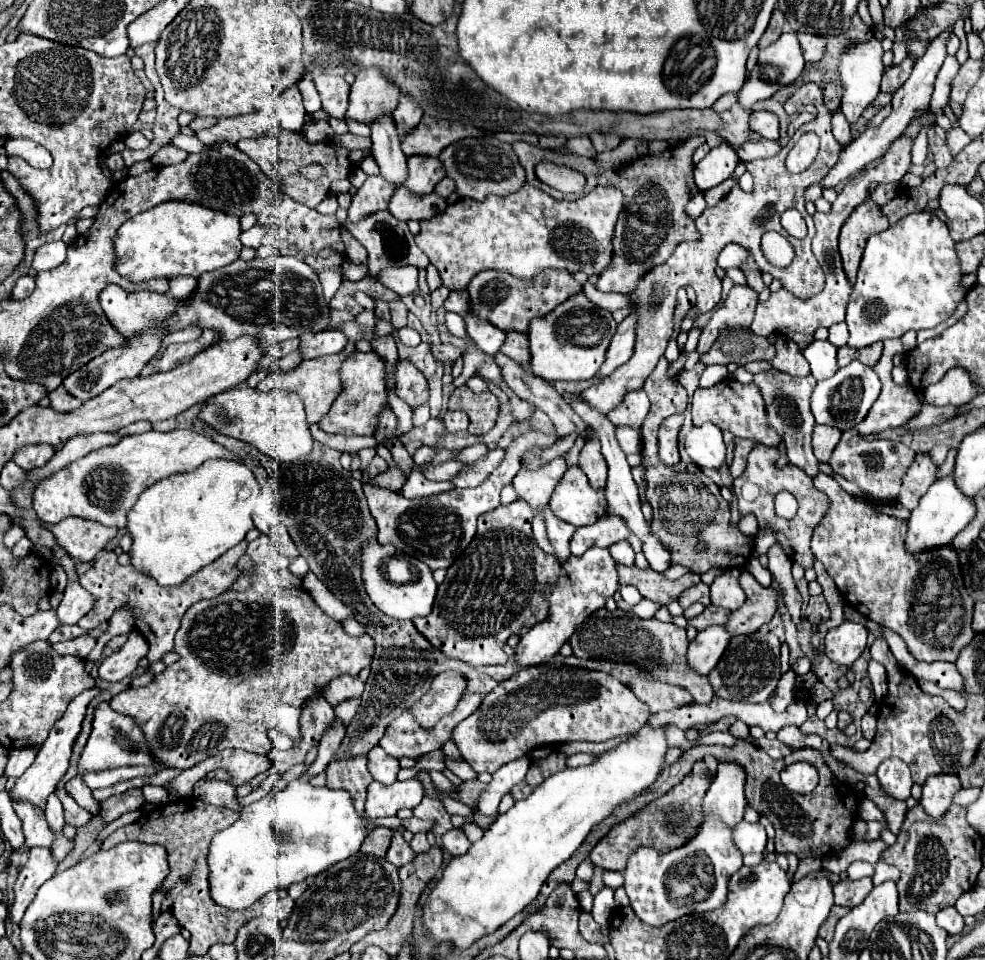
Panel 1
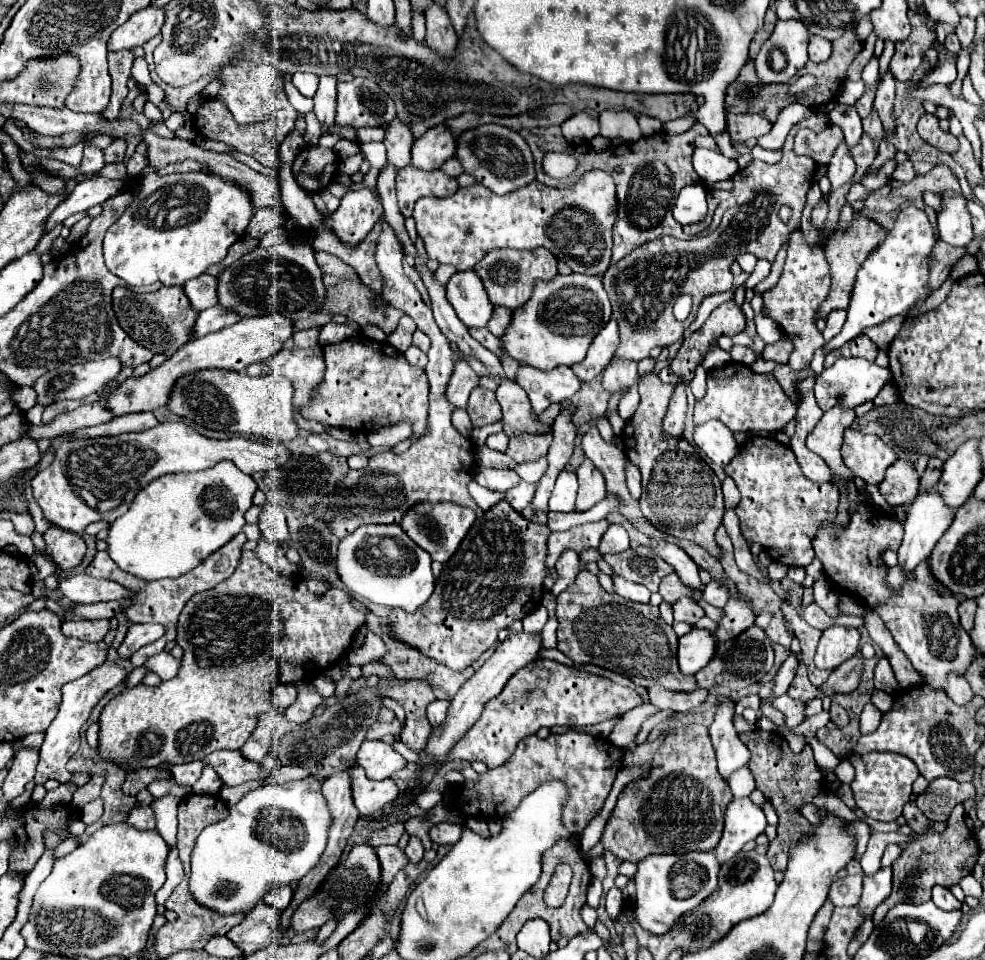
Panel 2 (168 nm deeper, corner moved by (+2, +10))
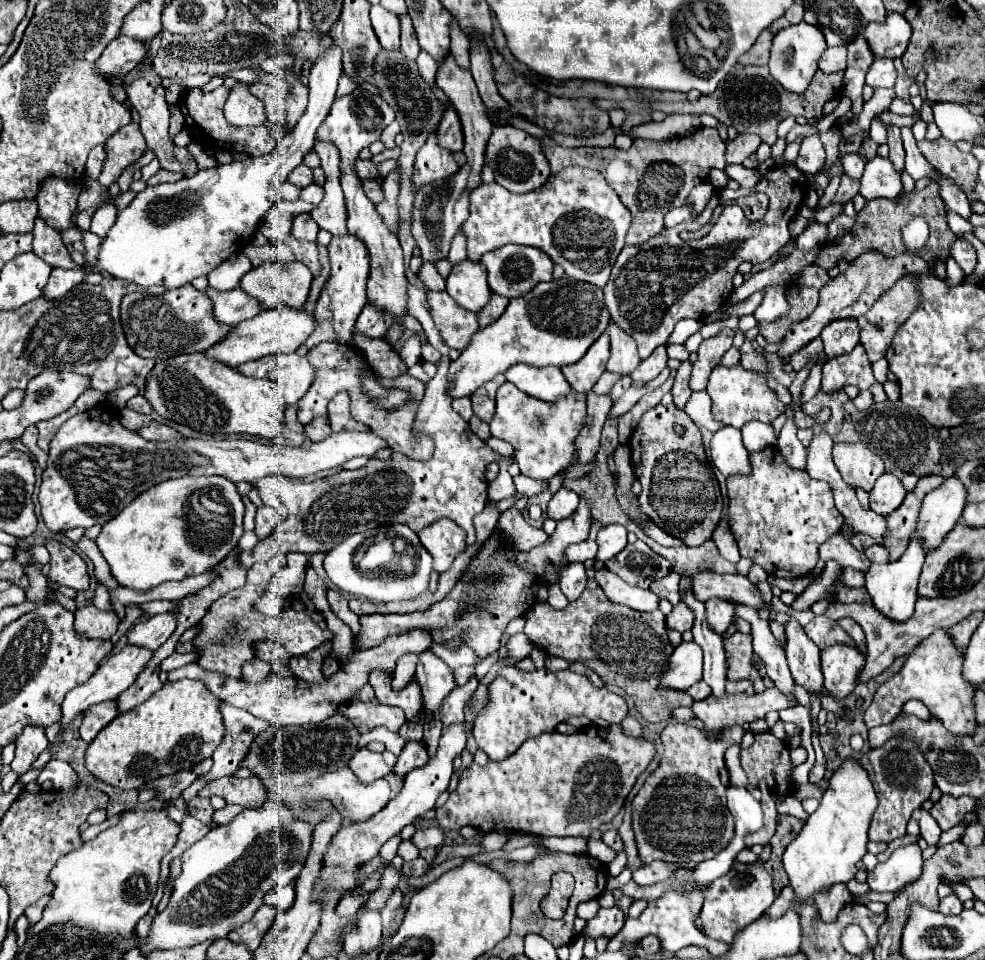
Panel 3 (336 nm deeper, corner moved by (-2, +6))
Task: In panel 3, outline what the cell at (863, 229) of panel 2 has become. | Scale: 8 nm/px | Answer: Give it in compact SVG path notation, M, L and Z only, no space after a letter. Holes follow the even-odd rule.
M868 251L864 255L860 255L856 261L852 261L848 265L848 269L844 273L840 273L836 279L830 279L830 283L820 291L820 301L818 307L800 323L792 325L792 329L788 329L788 333L782 339L782 345L778 349L778 357L790 357L792 353L798 353L800 347L808 345L814 337L820 335L820 331L836 321L836 319L848 319L848 317L860 317L864 315L874 303L876 297L880 297L884 291L888 291L888 287L892 287L892 281L896 281L896 277L902 277L904 273L920 273L933 274L934 270L930 269L920 257L912 257L912 255L900 255L900 257L884 257L878 251Z

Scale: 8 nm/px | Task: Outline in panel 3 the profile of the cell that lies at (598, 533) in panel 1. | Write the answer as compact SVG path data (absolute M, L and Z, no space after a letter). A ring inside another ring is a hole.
M586 539L586 541L582 541L582 543L576 543L576 545L570 545L568 549L566 549L566 557L568 557L568 561L586 561L586 559L594 559L596 557L596 549L598 549L598 545L596 545L596 541L592 541L592 539Z

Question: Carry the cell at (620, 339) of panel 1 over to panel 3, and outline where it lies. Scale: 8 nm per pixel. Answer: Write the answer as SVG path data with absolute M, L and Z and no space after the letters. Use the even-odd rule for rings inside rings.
M604 333L596 339L596 345L592 345L592 349L588 349L588 353L576 365L564 367L562 373L574 391L588 393L598 381L598 377L606 371L608 357L610 357L610 339Z

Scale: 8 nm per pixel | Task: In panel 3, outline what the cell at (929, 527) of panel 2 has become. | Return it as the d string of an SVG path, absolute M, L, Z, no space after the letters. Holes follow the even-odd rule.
M914 539L898 561L886 563L886 565L878 565L878 563L870 565L870 569L866 573L866 589L868 589L868 595L872 597L874 609L880 611L886 619L908 621L908 617L912 617L914 603L918 599L916 585L918 585L922 563L924 563L924 551L920 549L918 541Z

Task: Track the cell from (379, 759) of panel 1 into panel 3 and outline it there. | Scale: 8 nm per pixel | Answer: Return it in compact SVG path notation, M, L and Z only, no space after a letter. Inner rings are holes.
M358 749L354 757L350 759L348 767L362 783L372 783L374 779L380 779L392 771L396 765L396 755L390 751L374 753L368 749Z

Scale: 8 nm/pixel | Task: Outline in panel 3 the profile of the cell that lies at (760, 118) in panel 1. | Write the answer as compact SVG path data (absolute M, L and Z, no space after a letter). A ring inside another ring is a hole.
M738 135L734 141L728 141L726 145L726 163L740 165L746 157L756 153L758 145L760 145L758 135Z

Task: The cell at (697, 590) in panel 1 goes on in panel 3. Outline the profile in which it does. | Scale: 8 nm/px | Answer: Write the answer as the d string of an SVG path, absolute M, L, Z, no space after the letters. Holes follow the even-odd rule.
M668 573L668 577L662 577L660 581L654 581L650 585L650 591L656 593L660 599L668 599L672 605L676 605L676 601L680 601L678 581L680 581L678 573Z

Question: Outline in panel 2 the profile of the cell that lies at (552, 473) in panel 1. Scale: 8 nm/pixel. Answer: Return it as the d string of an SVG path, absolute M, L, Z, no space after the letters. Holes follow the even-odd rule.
M520 479L520 483L518 483L516 487L512 487L512 489L506 491L506 501L508 501L516 511L522 511L524 507L530 505L530 501L532 501L532 497L534 497L534 493L536 493L536 487L538 487L538 483L532 485L532 483L526 483L526 481Z

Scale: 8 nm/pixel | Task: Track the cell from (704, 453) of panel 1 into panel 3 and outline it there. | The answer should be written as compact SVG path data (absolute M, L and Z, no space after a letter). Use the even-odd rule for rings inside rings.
M724 427L712 437L712 461L724 477L750 475L748 451L742 445L740 429Z

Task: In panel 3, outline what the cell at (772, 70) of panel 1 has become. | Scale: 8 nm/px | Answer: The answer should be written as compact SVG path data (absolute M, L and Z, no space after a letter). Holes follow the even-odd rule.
M804 21L790 25L786 29L780 29L774 37L772 49L770 49L770 75L788 91L792 93L804 93L814 77L814 73L818 71L818 59L826 49L826 41L824 35L818 27L808 25Z

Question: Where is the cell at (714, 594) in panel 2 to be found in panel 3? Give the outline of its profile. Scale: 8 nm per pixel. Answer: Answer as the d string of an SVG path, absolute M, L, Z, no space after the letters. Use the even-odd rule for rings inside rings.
M710 599L706 603L706 617L708 617L708 625L712 625L712 629L716 629L716 633L726 635L734 613L732 613L732 603L724 601L724 599Z

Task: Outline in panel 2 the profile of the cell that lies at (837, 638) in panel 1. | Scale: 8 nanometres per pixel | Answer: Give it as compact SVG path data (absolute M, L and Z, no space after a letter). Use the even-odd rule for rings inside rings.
M832 625L820 637L814 663L820 669L836 669L840 663L844 663L858 651L858 645L860 645L858 629Z

